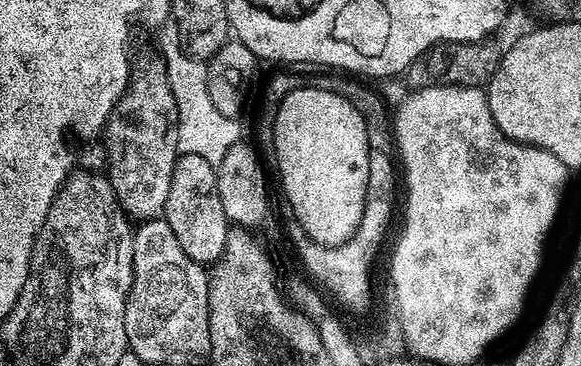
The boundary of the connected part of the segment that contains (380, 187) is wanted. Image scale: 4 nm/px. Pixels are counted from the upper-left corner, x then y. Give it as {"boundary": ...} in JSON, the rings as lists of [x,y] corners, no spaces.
{"boundary":[[[373,151],[370,161],[370,177],[366,185],[366,201],[364,202],[364,216],[358,229],[342,245],[337,247],[324,247],[314,237],[302,229],[298,222],[291,224],[288,235],[300,254],[300,263],[309,271],[317,284],[321,283],[342,306],[348,311],[364,311],[372,303],[372,262],[388,235],[388,226],[392,223],[392,210],[397,210],[396,179],[398,183],[398,167],[393,156],[386,151]]]}

